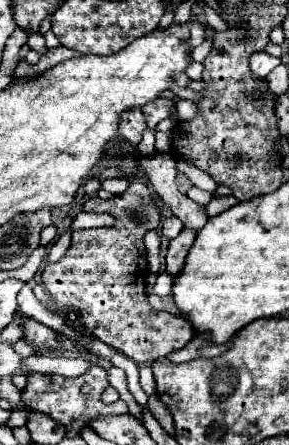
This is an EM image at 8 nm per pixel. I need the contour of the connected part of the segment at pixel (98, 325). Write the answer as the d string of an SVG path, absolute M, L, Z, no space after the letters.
M137 194L131 208L139 212L139 224L127 210L123 210L123 196L109 200L85 200L85 212L105 212L117 222L105 228L75 230L71 248L63 260L47 264L41 274L41 282L59 310L77 312L79 324L89 330L89 334L113 346L133 362L155 362L183 348L193 338L193 328L185 318L171 316L149 306L145 294L145 278L149 270L143 236L159 226L161 210L155 206L155 200L151 200L151 194Z

